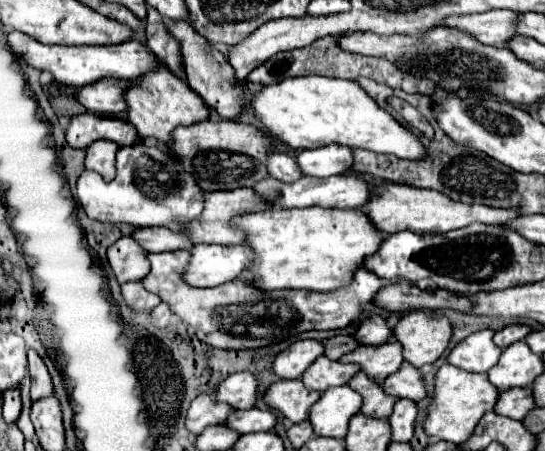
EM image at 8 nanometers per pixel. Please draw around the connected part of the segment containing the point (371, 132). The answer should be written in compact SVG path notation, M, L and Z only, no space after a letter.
M307 75L307 77L291 77L283 79L281 83L273 83L263 87L251 103L253 113L257 119L265 125L269 135L273 139L279 139L281 143L289 145L291 149L317 149L323 145L347 145L351 149L369 149L375 153L391 153L403 159L425 159L427 149L421 145L419 137L397 123L391 113L381 109L373 97L369 97L355 81L347 79L335 79L335 77L319 77L319 75Z

